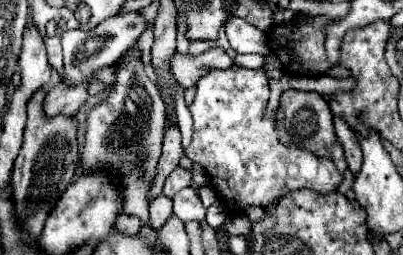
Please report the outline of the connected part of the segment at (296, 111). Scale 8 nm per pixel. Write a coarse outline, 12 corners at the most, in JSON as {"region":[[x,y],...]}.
{"region":[[284,90],[276,132],[284,146],[348,164],[320,94]]}

